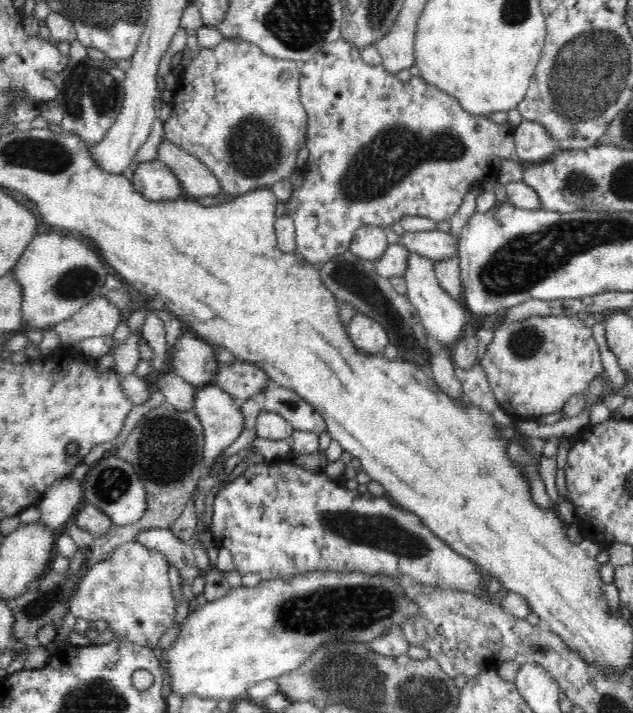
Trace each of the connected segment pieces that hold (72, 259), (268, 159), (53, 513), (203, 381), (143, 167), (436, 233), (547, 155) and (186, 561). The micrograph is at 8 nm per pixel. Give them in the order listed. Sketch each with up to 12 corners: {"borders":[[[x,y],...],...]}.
{"borders":[[[34,236],[11,271],[24,329],[52,329],[110,275],[86,238]],[[201,47],[165,138],[233,198],[301,166],[296,61]],[[56,480],[38,498],[40,524],[64,526],[80,508],[82,483]],[[188,330],[168,352],[174,374],[197,388],[220,368],[218,349]],[[159,159],[139,164],[131,181],[153,201],[176,200],[177,176]],[[401,232],[404,246],[433,262],[454,258],[459,237]],[[523,120],[513,132],[519,162],[560,151],[542,124]],[[170,529],[140,531],[142,546],[166,555],[182,579],[196,579],[198,568],[188,542]]]}

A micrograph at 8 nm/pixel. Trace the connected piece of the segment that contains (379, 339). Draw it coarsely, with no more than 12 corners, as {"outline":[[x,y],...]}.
{"outline":[[359,311],[347,331],[354,347],[382,353],[389,342],[386,329]]}

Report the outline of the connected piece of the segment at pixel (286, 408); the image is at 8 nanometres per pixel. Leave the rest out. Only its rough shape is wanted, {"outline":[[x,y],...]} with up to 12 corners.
{"outline":[[270,381],[261,410],[294,430],[327,430],[320,413],[293,390]]}

